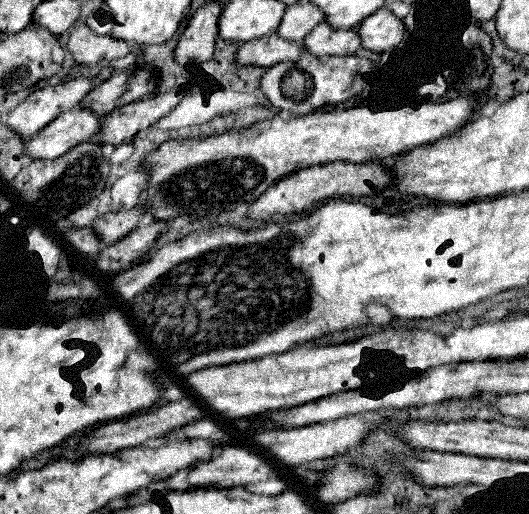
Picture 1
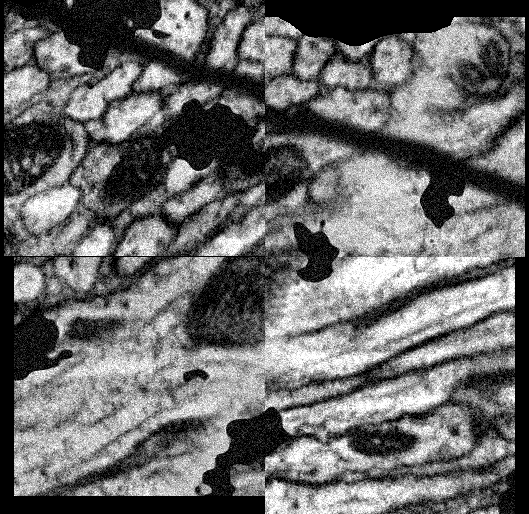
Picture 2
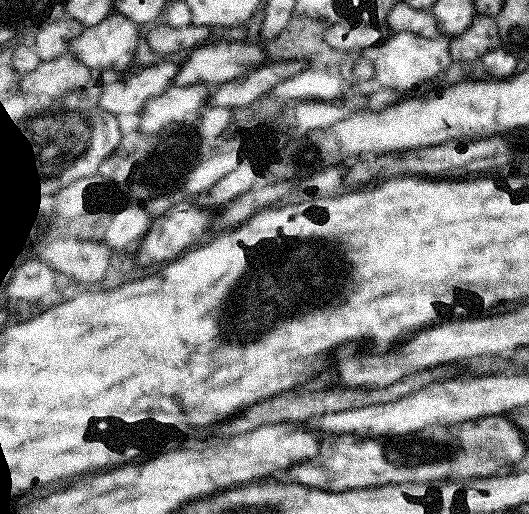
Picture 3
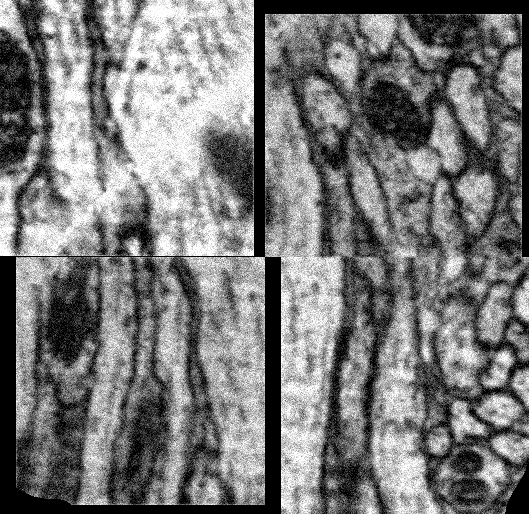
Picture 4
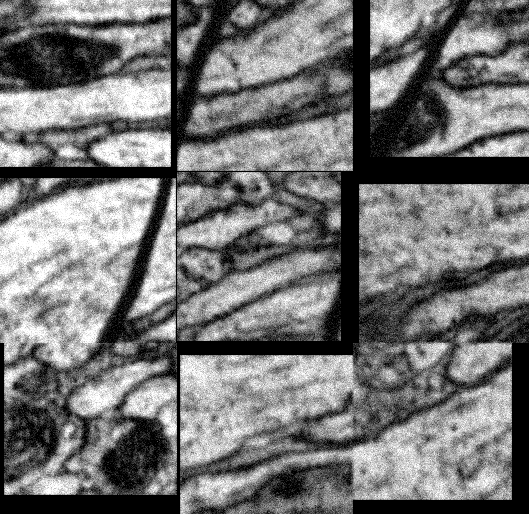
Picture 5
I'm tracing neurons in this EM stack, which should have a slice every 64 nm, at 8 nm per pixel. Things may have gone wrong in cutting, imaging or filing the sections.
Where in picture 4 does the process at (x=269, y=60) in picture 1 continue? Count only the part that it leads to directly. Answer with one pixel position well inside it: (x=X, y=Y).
(x=495, y=313)

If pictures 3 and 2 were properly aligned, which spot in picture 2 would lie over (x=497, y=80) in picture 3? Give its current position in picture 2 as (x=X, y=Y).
(x=447, y=111)

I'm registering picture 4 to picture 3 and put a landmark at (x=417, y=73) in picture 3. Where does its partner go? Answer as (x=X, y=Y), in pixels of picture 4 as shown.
(x=446, y=354)

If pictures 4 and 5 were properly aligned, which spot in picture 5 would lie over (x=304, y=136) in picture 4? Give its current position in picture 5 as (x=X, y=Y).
(x=502, y=375)

